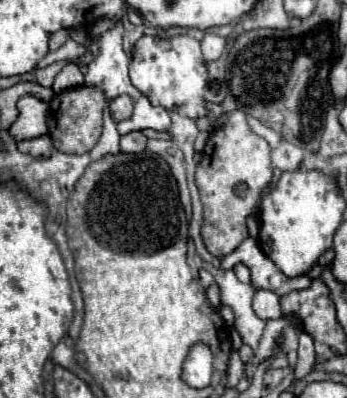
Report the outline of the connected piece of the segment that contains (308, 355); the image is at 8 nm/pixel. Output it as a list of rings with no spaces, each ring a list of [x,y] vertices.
[[[293,317],[293,319],[295,319],[295,323],[297,323],[299,329],[301,329],[301,333],[299,333],[299,361],[297,361],[297,365],[295,365],[295,377],[301,379],[301,377],[305,377],[305,375],[313,369],[313,365],[315,365],[315,345],[313,345],[313,337],[301,327],[299,319],[297,319],[297,317]]]

